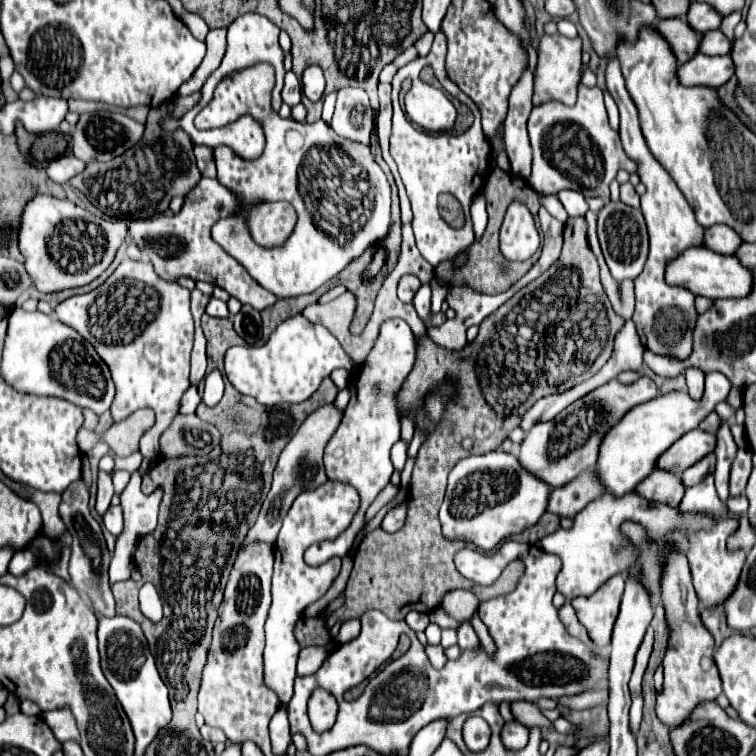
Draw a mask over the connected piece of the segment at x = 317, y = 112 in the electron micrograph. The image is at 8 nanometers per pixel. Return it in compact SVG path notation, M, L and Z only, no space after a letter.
M302 94L301 103L307 108L307 123L314 123L321 118L323 101L313 103Z

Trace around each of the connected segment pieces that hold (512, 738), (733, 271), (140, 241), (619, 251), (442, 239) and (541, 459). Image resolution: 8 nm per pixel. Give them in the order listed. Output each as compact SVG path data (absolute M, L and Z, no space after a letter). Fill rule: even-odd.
M505 722L503 726L503 744L509 750L521 750L529 742L529 728L519 722Z
M689 248L689 250L685 250L685 254L675 258L675 262L671 262L667 266L667 276L665 278L673 286L681 284L681 286L693 290L693 294L707 296L707 298L713 298L713 300L719 300L719 298L745 298L753 290L751 270L745 268L737 256L717 254L709 248Z
M201 178L201 182L189 192L189 196L185 196L185 204L179 214L157 214L149 220L133 220L129 222L129 236L141 248L143 258L153 262L161 278L177 280L179 276L187 276L193 280L205 280L223 288L239 302L251 304L255 310L265 310L267 306L273 306L279 298L257 286L257 282L249 278L245 268L241 268L241 264L225 250L221 250L221 246L217 246L217 242L211 238L211 226L221 216L235 214L235 210L239 210L237 204L237 196L229 192L219 180Z
M609 202L605 208L599 212L599 222L597 222L597 232L599 232L599 242L601 250L605 256L605 262L613 274L615 280L627 280L627 278L637 278L643 272L643 264L647 260L647 228L641 210L629 208L623 202Z
M443 32L435 34L435 42L431 52L425 58L417 58L413 62L409 62L407 66L403 66L395 78L393 78L393 132L391 132L391 156L399 166L399 174L401 180L407 188L407 196L411 200L413 206L413 232L415 232L415 240L417 240L417 248L423 254L423 258L431 264L437 266L439 262L451 260L455 258L461 250L469 248L475 240L475 232L473 232L473 222L469 216L469 208L475 200L475 196L481 192L485 180L491 174L491 144L489 140L483 136L481 130L481 120L479 120L479 110L473 104L473 100L463 94L463 90L459 90L459 86L455 86L453 80L449 80L449 74L445 70L445 56L447 56L447 38ZM425 66L431 66L438 81L443 88L457 100L461 100L465 106L469 106L469 110L475 116L473 126L455 136L455 134L442 133L432 134L426 131L417 130L411 122L407 122L405 112L399 106L399 90L401 90L401 82L405 78L415 79L419 77L419 70L423 70ZM479 178L479 184L473 184L473 180ZM441 192L449 192L455 194L455 198L463 204L465 210L465 218L467 224L459 230L451 228L449 224L445 224L445 220L441 218L439 210L437 210L437 196Z
M641 376L633 384L623 384L617 378L603 384L601 388L589 392L587 396L579 398L571 406L567 406L555 420L541 422L533 426L519 450L519 462L527 470L531 470L541 480L549 482L549 486L557 488L573 478L577 478L583 470L593 468L599 458L599 448L605 434L635 406L649 402L657 396L657 386L651 378Z

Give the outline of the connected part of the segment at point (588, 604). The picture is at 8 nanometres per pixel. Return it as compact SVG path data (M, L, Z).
M615 574L591 596L571 600L579 622L587 628L587 634L597 648L607 648L611 642L611 632L619 614L623 586L625 578L621 574Z

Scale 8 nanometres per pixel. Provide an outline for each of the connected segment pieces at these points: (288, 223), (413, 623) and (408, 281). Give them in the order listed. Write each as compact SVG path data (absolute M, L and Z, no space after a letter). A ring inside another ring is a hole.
M261 202L249 210L245 222L259 245L283 246L295 228L295 210L287 202Z
M409 612L405 622L409 624L409 628L413 628L415 632L423 632L429 626L429 616L427 614L417 614L417 612Z
M411 274L403 276L403 278L399 280L399 290L397 290L399 300L401 300L401 302L411 302L413 296L415 296L415 292L419 290L419 286L421 286L421 282L419 282L417 276L411 276Z

